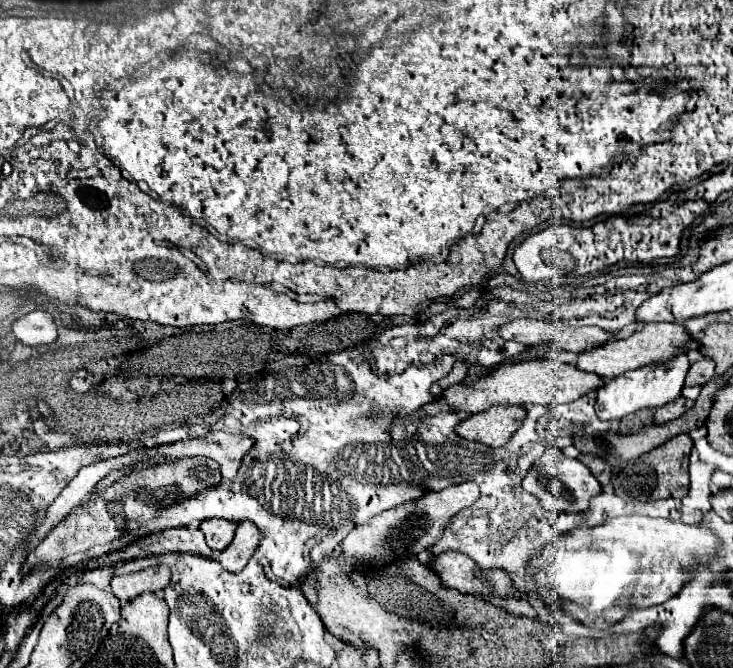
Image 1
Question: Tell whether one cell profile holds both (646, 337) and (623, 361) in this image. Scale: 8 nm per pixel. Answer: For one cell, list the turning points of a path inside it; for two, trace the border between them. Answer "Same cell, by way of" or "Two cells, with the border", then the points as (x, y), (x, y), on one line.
Same cell, by way of (636, 347)

